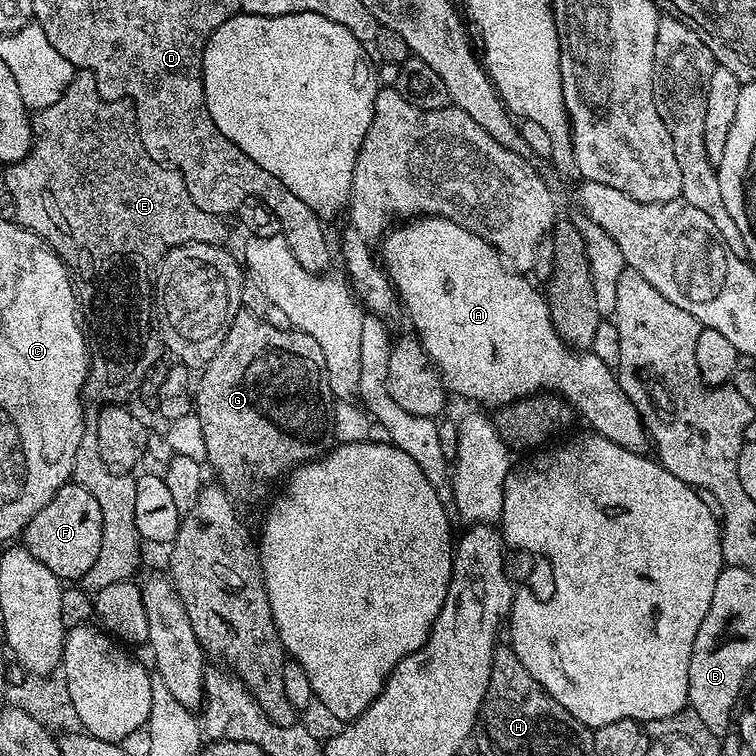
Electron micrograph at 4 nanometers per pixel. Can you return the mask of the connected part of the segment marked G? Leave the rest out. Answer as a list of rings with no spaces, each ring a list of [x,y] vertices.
[[[241,310],[234,318],[230,330],[226,334],[226,342],[218,350],[216,357],[205,366],[199,373],[198,383],[194,388],[194,411],[198,422],[202,422],[202,434],[206,438],[206,454],[208,455],[206,464],[216,471],[215,479],[221,488],[225,488],[232,497],[233,501],[240,500],[260,500],[268,492],[268,487],[281,478],[287,477],[292,469],[299,464],[307,464],[309,460],[318,460],[323,457],[325,452],[331,452],[334,447],[334,410],[332,405],[334,397],[330,390],[328,381],[328,371],[326,370],[326,358],[322,354],[322,346],[310,338],[310,334],[298,332],[286,328],[275,329],[270,323],[261,317]]]

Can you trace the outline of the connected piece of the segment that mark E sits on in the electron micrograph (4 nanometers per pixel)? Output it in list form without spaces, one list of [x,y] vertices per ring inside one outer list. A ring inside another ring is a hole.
[[[81,71],[79,74],[73,75],[72,85],[65,90],[62,98],[58,98],[58,102],[54,102],[50,106],[39,109],[31,117],[31,121],[32,148],[18,162],[7,165],[3,169],[4,184],[8,187],[9,194],[12,195],[12,208],[16,211],[14,213],[16,223],[21,224],[24,228],[29,228],[35,236],[40,236],[44,239],[55,250],[57,256],[74,273],[75,279],[78,281],[78,304],[82,309],[83,319],[90,329],[86,336],[90,363],[88,366],[88,380],[84,383],[85,393],[82,399],[85,405],[89,409],[92,409],[92,411],[89,411],[84,418],[82,442],[78,442],[78,451],[74,454],[72,480],[77,484],[81,484],[86,490],[90,490],[90,494],[94,494],[94,498],[98,498],[98,506],[102,510],[102,546],[100,547],[100,553],[94,562],[94,566],[90,566],[90,570],[86,570],[82,581],[83,587],[89,593],[95,594],[101,592],[106,586],[114,586],[114,582],[132,580],[135,577],[136,567],[140,564],[140,547],[142,547],[142,541],[136,529],[136,523],[134,522],[136,476],[113,472],[108,469],[106,462],[102,462],[102,454],[98,451],[98,411],[96,410],[109,404],[123,405],[125,402],[128,402],[128,399],[132,395],[135,397],[140,391],[140,383],[146,374],[146,370],[150,370],[150,366],[154,366],[161,359],[162,341],[157,325],[154,323],[154,269],[164,259],[165,254],[171,248],[177,248],[183,244],[227,245],[229,243],[227,241],[228,228],[224,225],[225,221],[221,217],[200,212],[198,206],[194,206],[194,198],[190,198],[190,190],[186,190],[186,182],[180,172],[177,172],[174,168],[154,162],[154,158],[150,158],[150,154],[146,154],[146,146],[142,146],[142,138],[138,130],[138,117],[135,107],[124,100],[107,100],[106,98],[102,98],[102,94],[98,94],[96,79],[92,77],[91,72]]]

